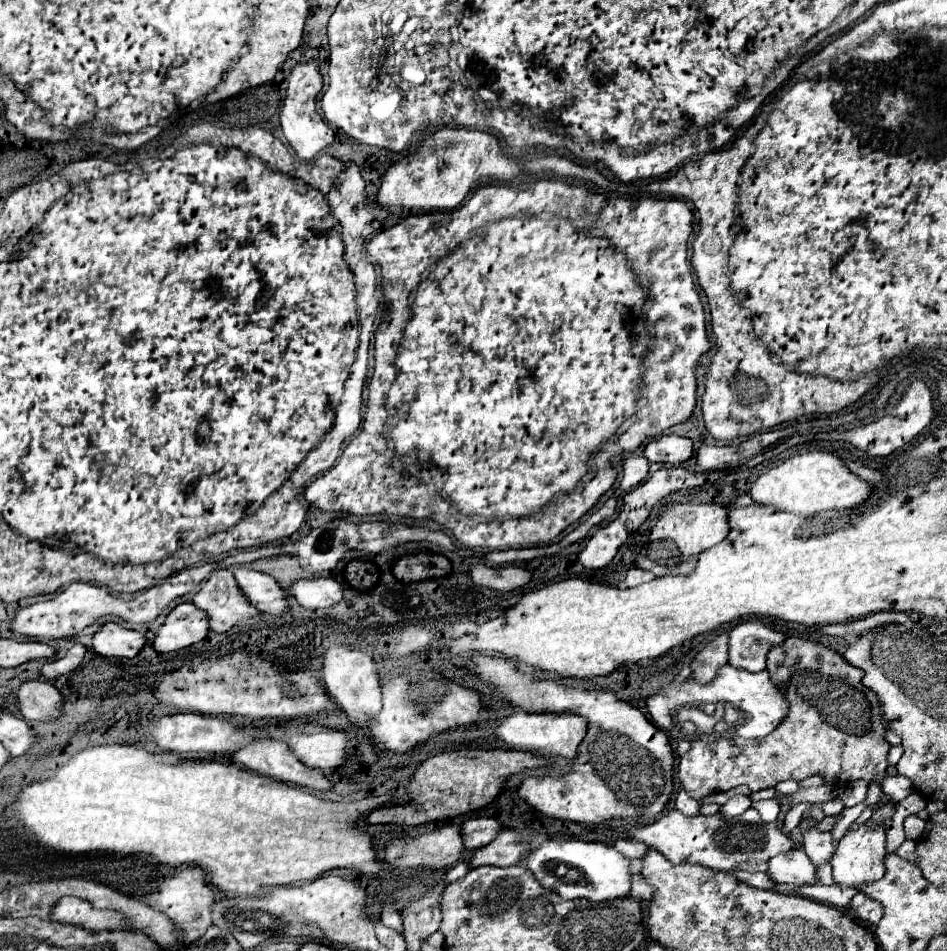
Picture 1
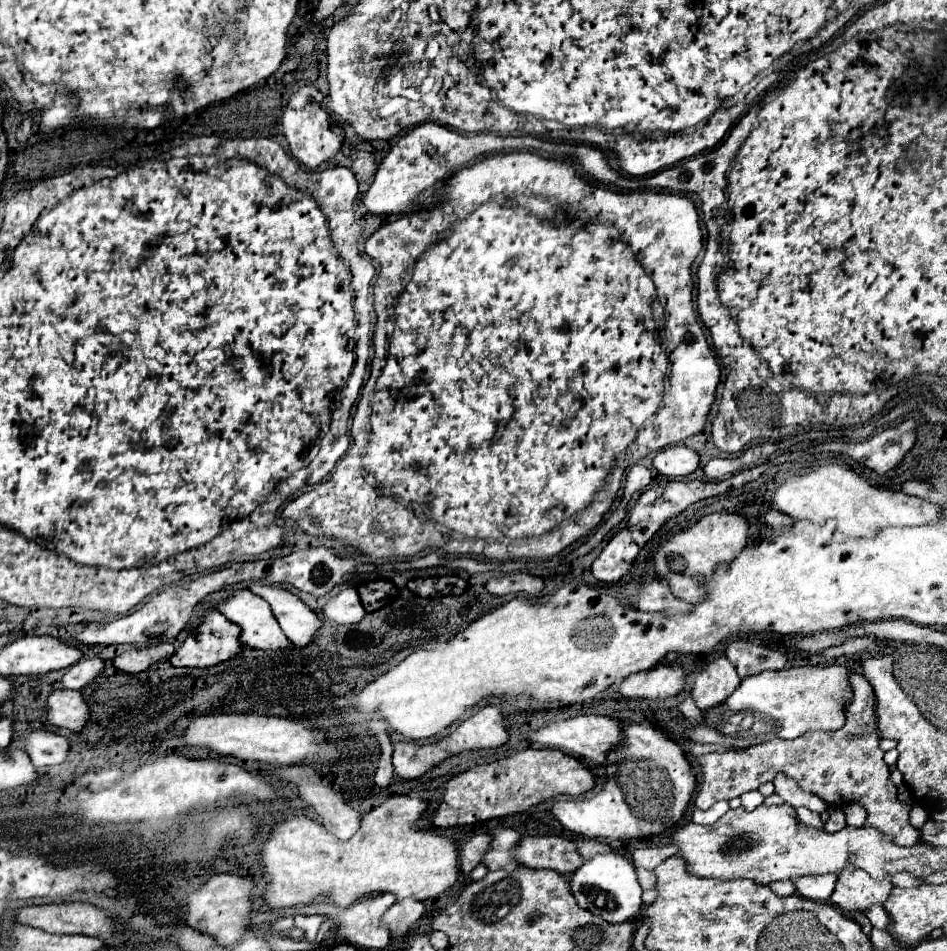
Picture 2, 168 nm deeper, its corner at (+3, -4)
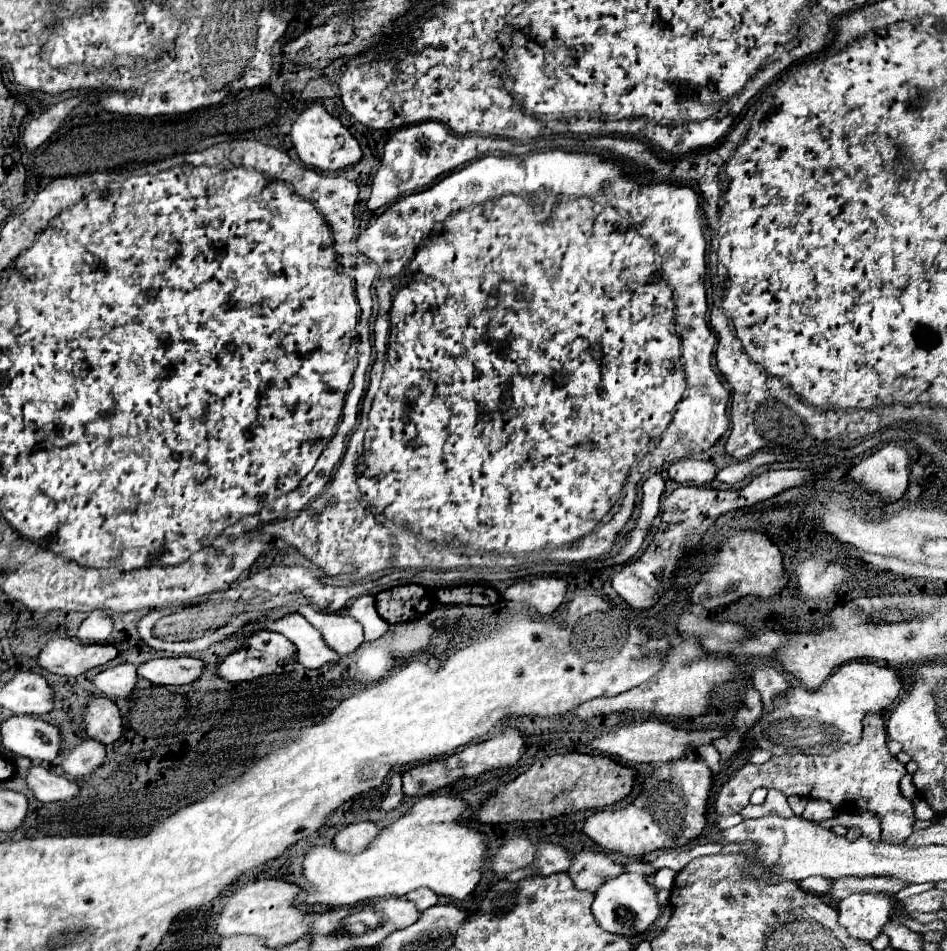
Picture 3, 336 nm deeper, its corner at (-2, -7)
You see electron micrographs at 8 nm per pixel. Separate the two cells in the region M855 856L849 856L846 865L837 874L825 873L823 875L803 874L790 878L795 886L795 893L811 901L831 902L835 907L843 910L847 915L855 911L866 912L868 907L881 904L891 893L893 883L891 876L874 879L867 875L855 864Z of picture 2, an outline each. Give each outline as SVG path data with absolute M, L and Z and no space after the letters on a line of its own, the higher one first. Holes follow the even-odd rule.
M849 856L846 865L837 872L836 886L829 902L847 915L855 911L866 912L868 907L881 904L891 893L891 876L874 879L855 864L855 856Z
M803 874L789 879L795 886L795 893L811 901L827 902L836 886L836 874Z

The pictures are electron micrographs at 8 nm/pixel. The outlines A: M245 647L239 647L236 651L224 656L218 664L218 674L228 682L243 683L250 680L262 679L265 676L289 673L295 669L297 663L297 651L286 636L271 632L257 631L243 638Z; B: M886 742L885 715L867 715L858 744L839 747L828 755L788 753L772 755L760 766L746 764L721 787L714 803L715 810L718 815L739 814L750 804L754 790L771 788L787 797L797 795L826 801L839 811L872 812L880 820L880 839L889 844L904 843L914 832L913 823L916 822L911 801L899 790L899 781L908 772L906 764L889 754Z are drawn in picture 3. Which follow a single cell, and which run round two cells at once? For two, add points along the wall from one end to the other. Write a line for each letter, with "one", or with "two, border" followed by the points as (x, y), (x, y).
A: one
B: one

